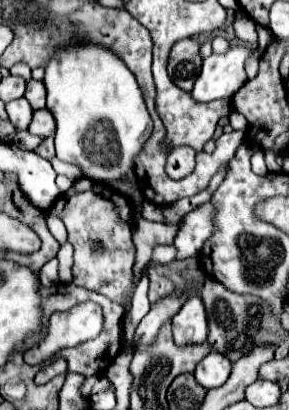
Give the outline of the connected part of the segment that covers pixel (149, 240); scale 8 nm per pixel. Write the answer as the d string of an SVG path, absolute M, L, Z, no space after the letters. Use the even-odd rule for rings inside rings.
M138 217L133 230L133 244L137 247L137 257L133 265L133 277L135 283L141 279L143 267L151 261L153 245L171 245L175 239L177 227L175 225L165 225L165 223L153 223L143 217Z

